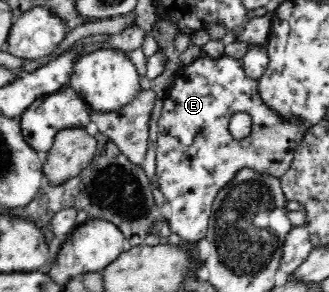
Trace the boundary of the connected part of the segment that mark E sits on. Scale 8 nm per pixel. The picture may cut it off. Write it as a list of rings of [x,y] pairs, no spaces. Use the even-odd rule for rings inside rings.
[[[202,53],[197,60],[178,68],[174,78],[169,94],[162,100],[158,120],[157,184],[171,206],[171,218],[168,220],[171,232],[177,233],[185,241],[199,241],[208,232],[213,202],[219,190],[229,185],[237,173],[245,169],[273,178],[283,178],[293,163],[297,146],[304,142],[303,138],[311,126],[299,117],[288,119],[278,110],[271,109],[271,105],[263,101],[258,80],[247,77],[240,58],[225,53],[220,58],[209,58]],[[237,112],[248,114],[252,122],[249,134],[241,140],[233,137],[229,131],[230,118]]]

